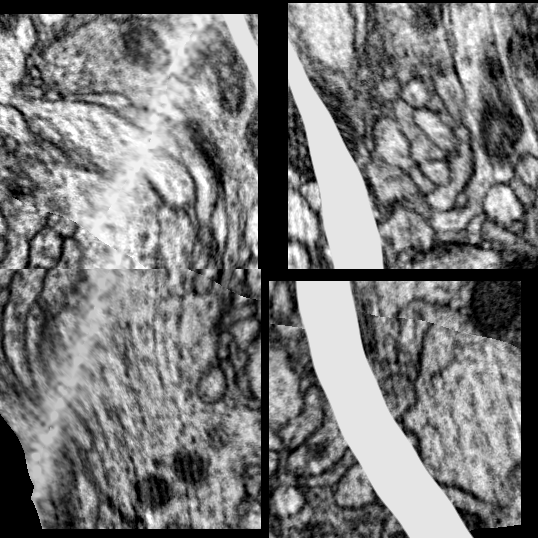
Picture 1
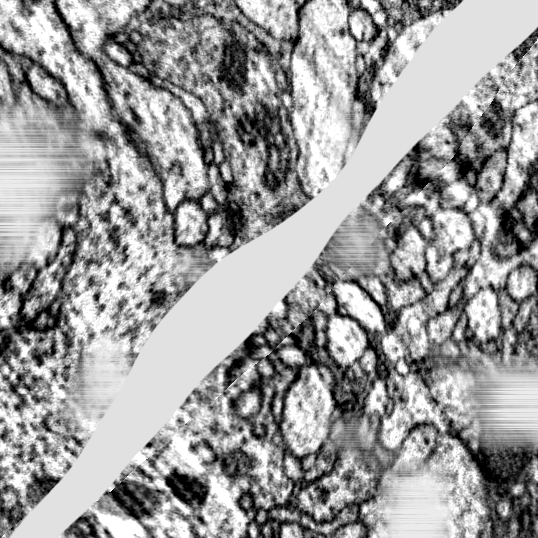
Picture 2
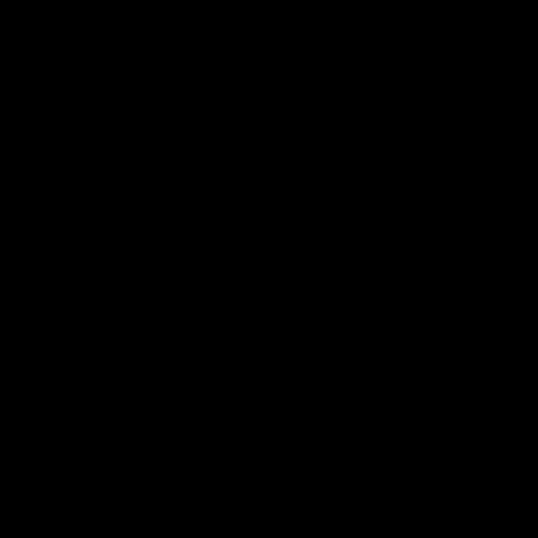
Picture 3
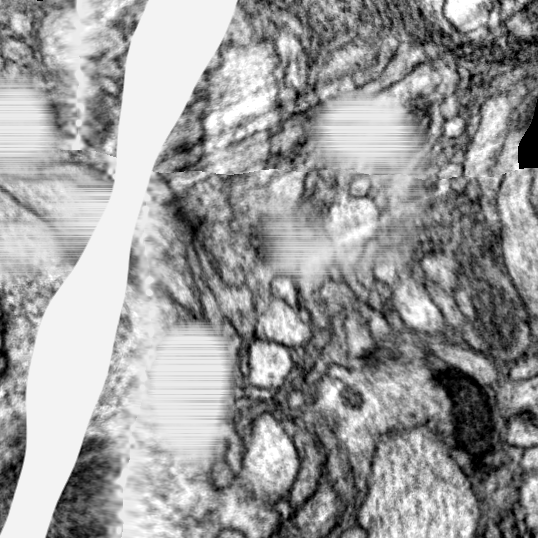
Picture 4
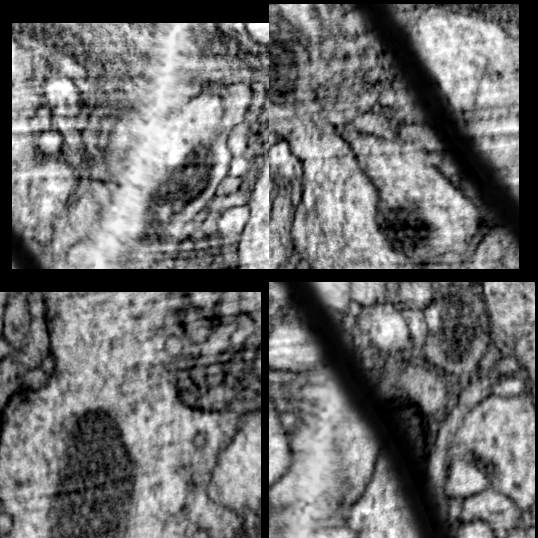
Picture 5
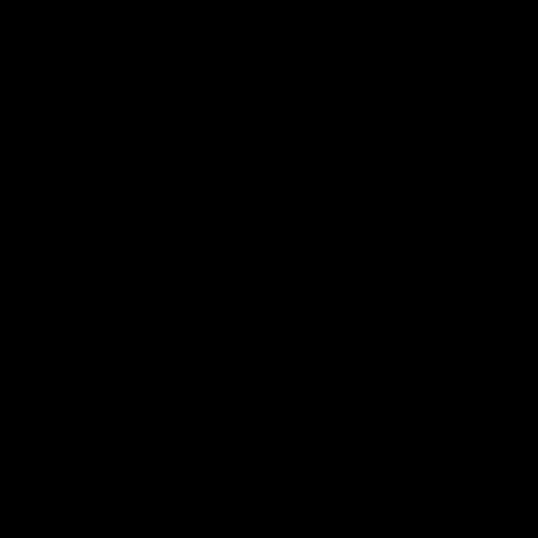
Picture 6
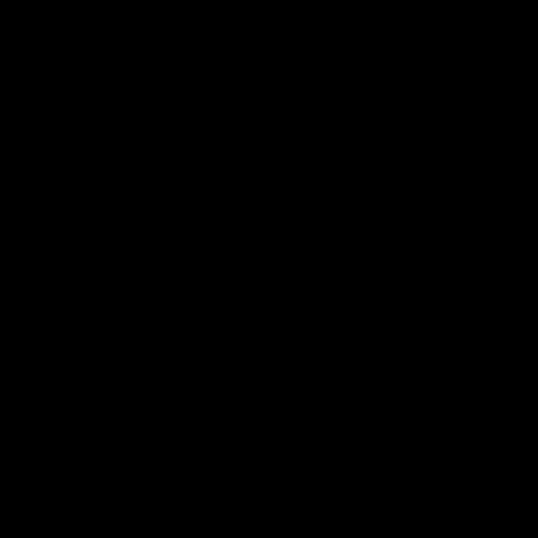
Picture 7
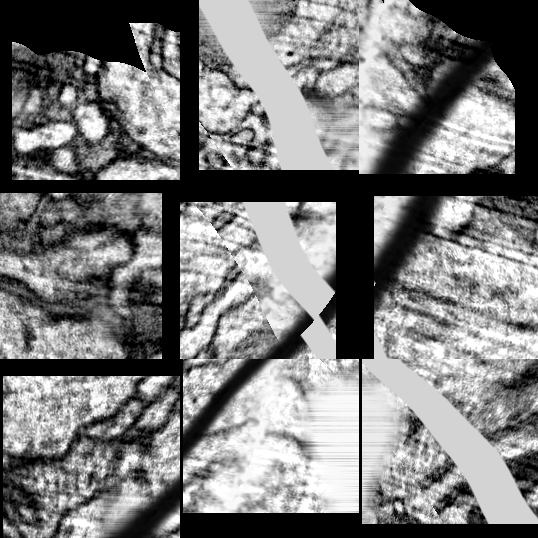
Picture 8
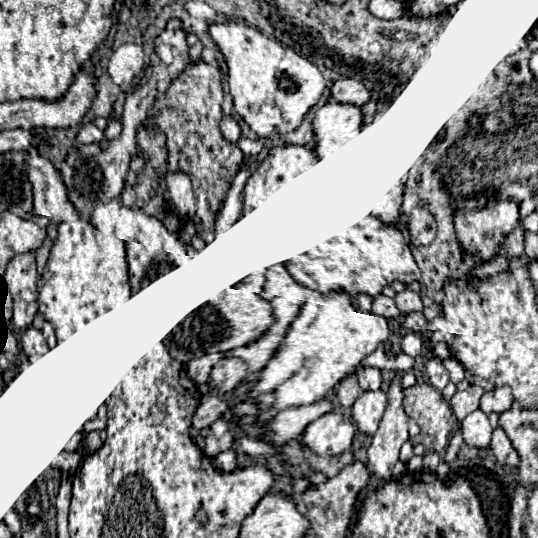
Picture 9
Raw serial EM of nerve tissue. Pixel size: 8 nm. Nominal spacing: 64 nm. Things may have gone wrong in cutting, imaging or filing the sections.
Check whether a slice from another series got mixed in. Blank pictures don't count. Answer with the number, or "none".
8

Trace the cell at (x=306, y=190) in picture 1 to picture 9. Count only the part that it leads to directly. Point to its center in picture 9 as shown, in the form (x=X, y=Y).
(x=371, y=380)

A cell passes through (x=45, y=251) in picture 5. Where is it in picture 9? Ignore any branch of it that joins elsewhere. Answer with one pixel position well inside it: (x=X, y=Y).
(x=385, y=308)

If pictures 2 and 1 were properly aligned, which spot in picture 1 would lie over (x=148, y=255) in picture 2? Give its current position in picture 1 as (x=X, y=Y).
(x=139, y=222)

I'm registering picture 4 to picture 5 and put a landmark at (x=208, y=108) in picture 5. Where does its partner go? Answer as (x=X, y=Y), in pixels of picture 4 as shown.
(x=421, y=83)

